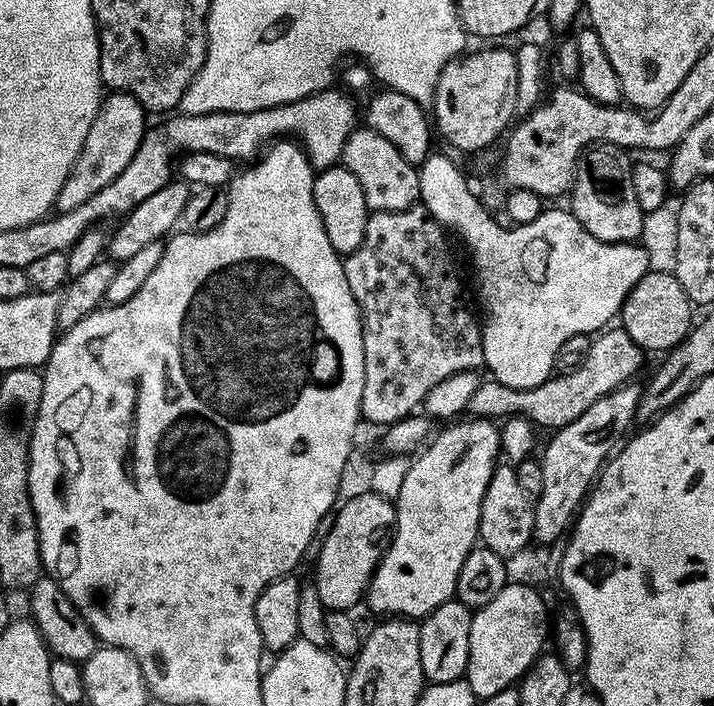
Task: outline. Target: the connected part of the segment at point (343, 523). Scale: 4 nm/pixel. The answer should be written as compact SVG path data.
M364 490L361 496L352 496L342 504L335 509L331 517L332 525L328 533L327 528L323 533L324 541L316 556L314 587L318 598L328 610L352 610L359 600L361 603L365 599L372 575L388 548L396 526L393 501L382 498L377 492Z

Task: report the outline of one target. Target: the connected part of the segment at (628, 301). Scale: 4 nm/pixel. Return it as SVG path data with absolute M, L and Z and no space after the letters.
M651 269L635 284L634 290L624 300L620 324L643 351L668 352L687 339L694 322L691 300L670 270Z

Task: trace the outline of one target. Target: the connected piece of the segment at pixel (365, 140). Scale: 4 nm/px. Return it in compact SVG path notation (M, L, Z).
M367 126L357 127L344 143L343 167L358 178L362 194L366 194L366 206L372 212L406 210L420 199L420 173L417 165L406 162L394 142L386 142L382 134Z

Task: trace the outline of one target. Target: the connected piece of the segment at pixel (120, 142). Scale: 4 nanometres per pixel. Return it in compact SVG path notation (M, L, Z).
M109 91L101 99L100 109L94 114L94 122L90 122L90 130L86 133L86 142L82 142L82 150L66 178L62 182L62 190L58 190L55 207L60 212L74 210L74 206L82 206L93 194L98 194L126 166L130 166L130 158L138 154L138 146L144 141L146 110L134 97L125 92Z

